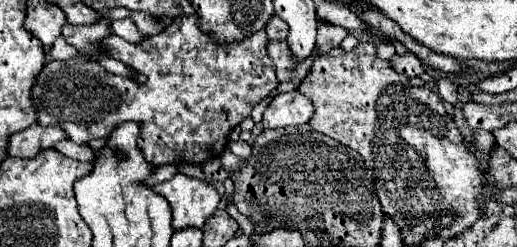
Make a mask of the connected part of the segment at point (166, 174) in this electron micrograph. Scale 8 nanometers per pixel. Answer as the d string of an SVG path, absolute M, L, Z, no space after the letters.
M164 164L164 166L158 166L158 168L154 168L154 172L150 174L150 178L148 178L148 180L144 180L144 184L152 188L154 184L160 184L160 182L170 180L176 172L178 172L176 164Z

